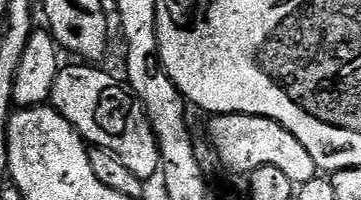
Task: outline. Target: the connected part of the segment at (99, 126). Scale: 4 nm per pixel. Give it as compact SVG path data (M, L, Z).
M72 62L69 66L61 67L58 78L54 82L52 91L51 107L66 118L76 127L76 133L81 136L91 147L104 148L110 154L114 154L126 166L126 170L132 171L140 180L151 181L152 175L160 172L160 148L156 144L156 135L152 133L152 127L144 113L144 105L137 100L132 89L127 87L123 79L111 76L103 72L100 66L89 66L84 62Z

